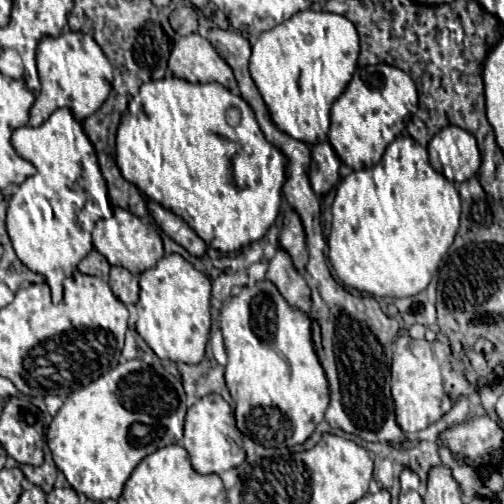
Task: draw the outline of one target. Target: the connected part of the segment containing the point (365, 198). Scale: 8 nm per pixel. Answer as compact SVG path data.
M397 136L377 166L351 172L339 182L327 238L329 263L341 283L359 292L391 298L415 296L427 288L441 258L449 250L459 228L459 214L459 192L453 182L431 168L427 148L411 140L411 136Z

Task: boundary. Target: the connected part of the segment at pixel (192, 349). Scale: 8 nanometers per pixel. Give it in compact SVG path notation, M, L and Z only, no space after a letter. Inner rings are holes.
M181 254L163 256L155 270L149 268L139 278L141 294L137 302L137 332L149 348L171 362L199 364L205 356L205 344L211 328L211 280L199 272Z

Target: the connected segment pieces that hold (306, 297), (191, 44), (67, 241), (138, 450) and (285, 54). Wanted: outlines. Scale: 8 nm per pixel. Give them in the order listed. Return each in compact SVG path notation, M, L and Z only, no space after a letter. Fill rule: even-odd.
M277 248L277 254L273 256L273 260L269 260L267 280L271 280L277 286L277 290L283 294L283 298L291 306L305 310L305 312L311 310L309 286L305 278L297 272L289 254L283 248Z
M197 32L181 36L175 42L169 58L169 70L181 80L193 84L219 82L233 94L239 94L231 66L215 52L211 42Z
M67 108L55 110L49 120L37 128L17 128L11 140L15 152L29 160L39 176L27 178L11 196L7 232L17 258L29 270L45 276L53 302L59 304L63 300L63 280L71 276L77 264L93 250L91 234L95 222L113 214L107 184L89 138Z
M141 358L127 360L117 364L107 374L99 376L89 386L73 392L57 416L53 418L47 430L47 446L53 452L53 460L57 468L65 474L73 490L85 494L89 500L105 502L109 498L117 500L123 492L123 486L135 466L149 454L169 444L177 444L183 438L183 418L185 418L185 390L181 380L173 378L171 374L161 376Z
M311 10L297 12L283 24L263 32L253 44L249 70L275 126L313 146L325 140L330 128L331 104L343 94L355 72L359 36L355 26L339 14L323 10L315 14L307 12ZM297 72L300 72L298 84Z

